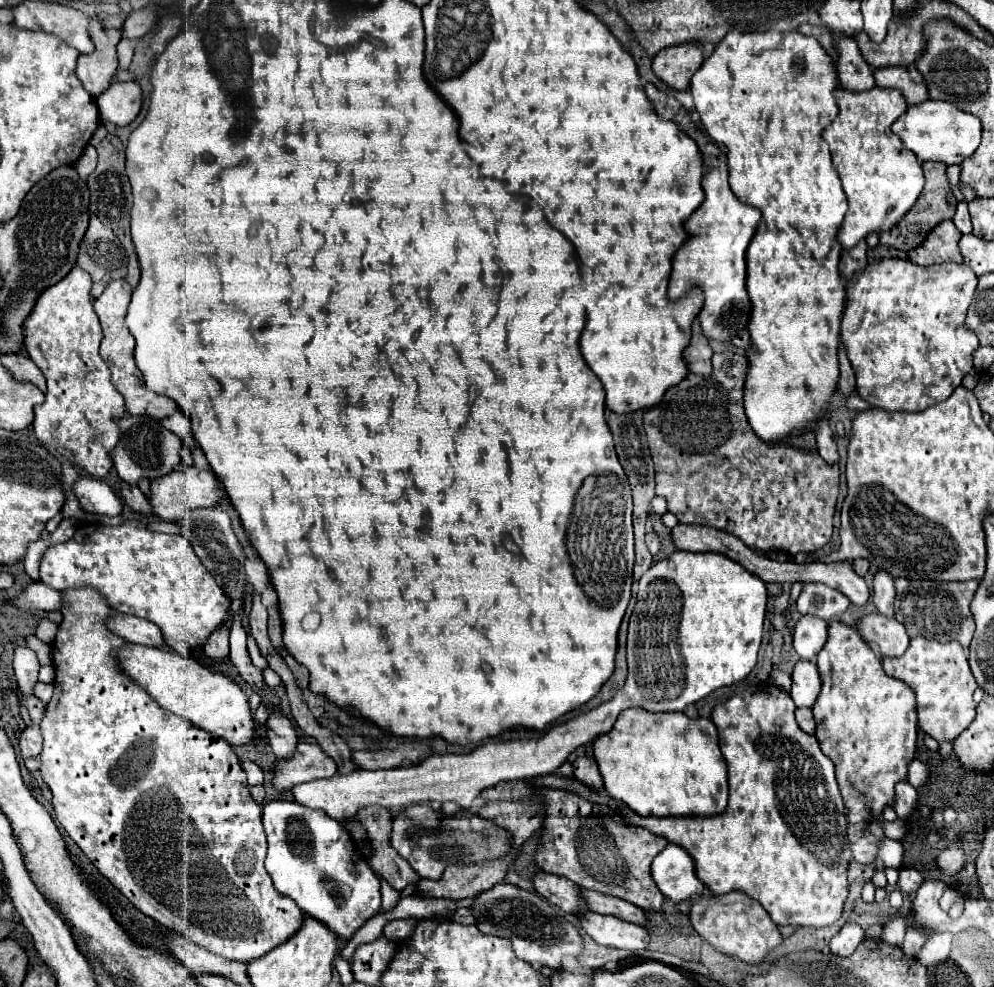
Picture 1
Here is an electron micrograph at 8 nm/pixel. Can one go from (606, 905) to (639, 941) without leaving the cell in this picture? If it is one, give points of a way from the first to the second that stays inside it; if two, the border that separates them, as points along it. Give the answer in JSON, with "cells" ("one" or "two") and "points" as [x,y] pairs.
{"cells":"two","points":[[589,911],[594,911],[601,915],[612,915],[617,917],[618,920],[628,921],[647,928]]}

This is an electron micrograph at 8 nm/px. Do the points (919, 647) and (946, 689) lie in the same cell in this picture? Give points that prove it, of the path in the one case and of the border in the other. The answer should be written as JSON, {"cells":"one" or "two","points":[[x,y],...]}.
{"cells":"one","points":[[925,655],[941,661],[951,676]]}

